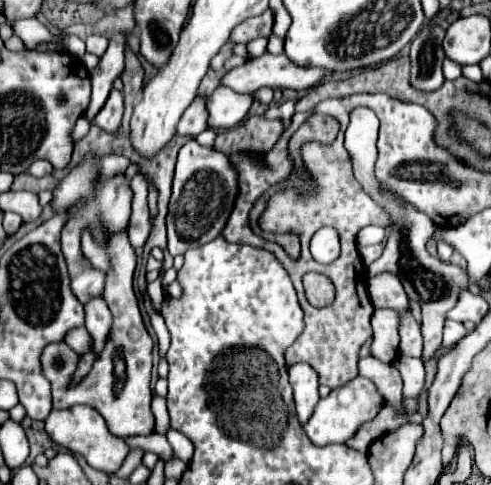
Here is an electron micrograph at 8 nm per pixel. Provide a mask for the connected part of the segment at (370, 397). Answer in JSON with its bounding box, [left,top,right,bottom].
[304,376,384,446]

